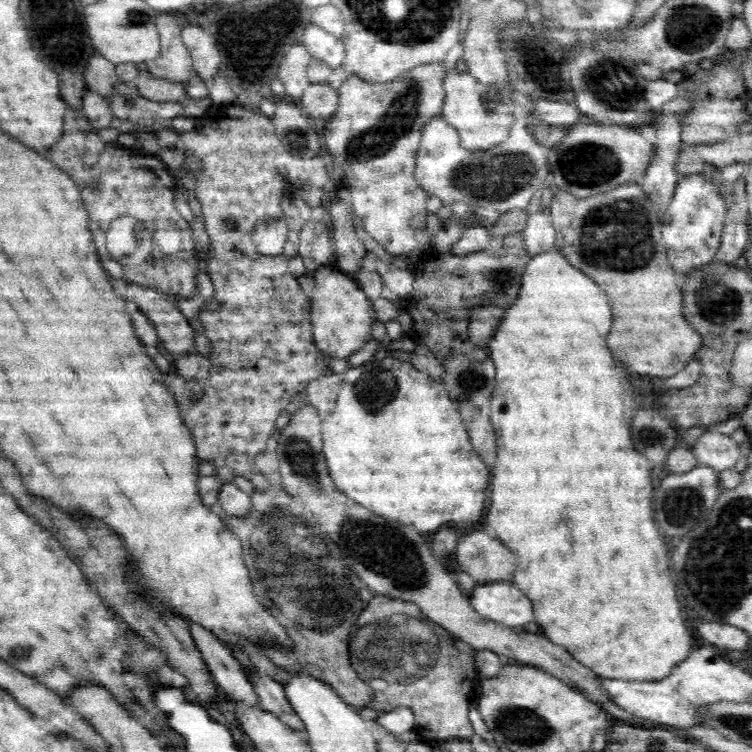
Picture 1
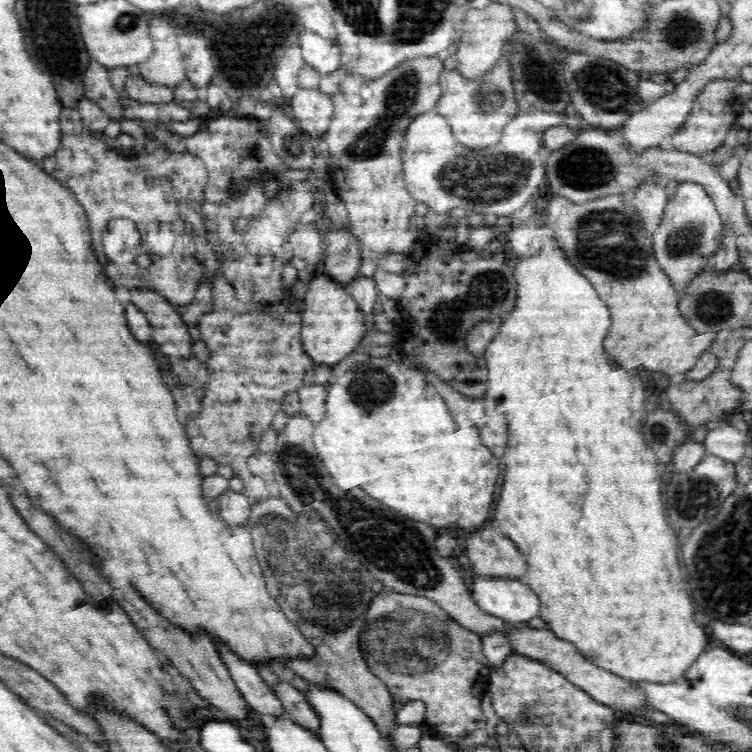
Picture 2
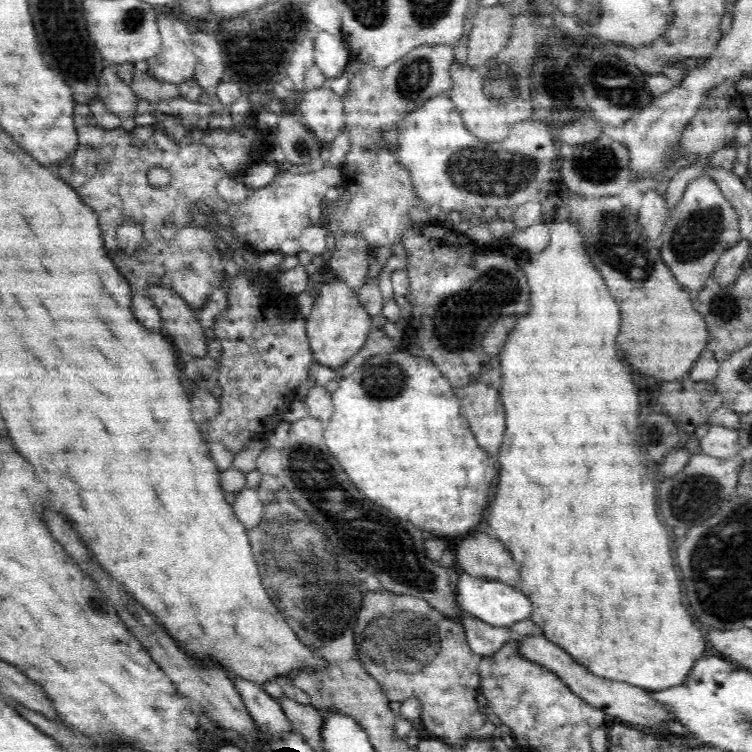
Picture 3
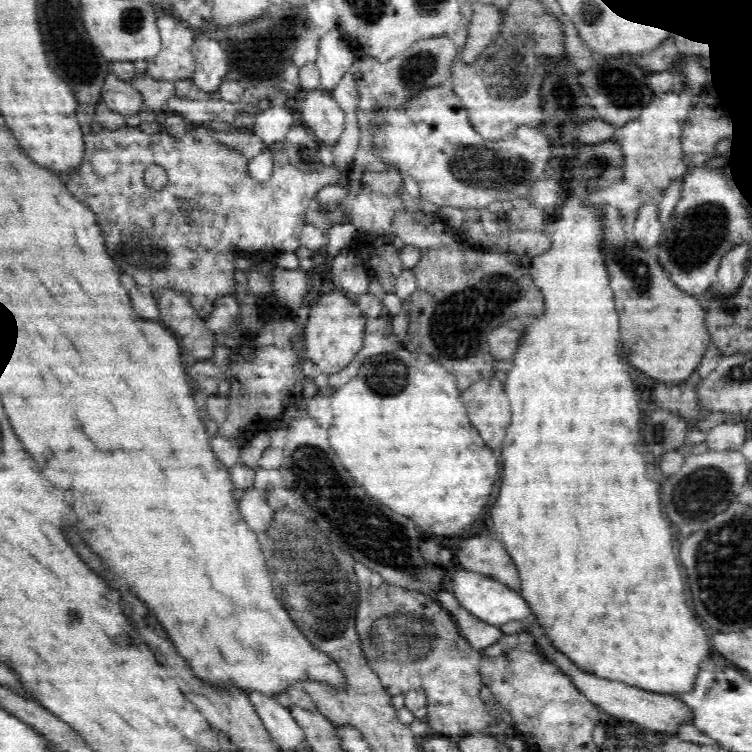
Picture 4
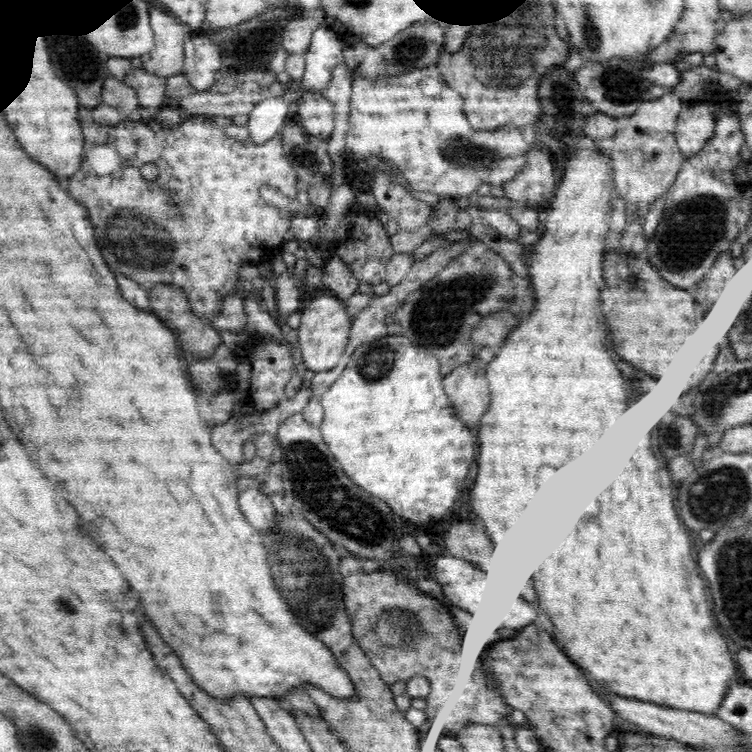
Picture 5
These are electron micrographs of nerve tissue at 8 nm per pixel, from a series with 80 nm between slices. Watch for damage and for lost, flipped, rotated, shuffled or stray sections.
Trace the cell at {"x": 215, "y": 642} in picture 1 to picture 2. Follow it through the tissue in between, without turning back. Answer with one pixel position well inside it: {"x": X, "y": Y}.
{"x": 259, "y": 696}

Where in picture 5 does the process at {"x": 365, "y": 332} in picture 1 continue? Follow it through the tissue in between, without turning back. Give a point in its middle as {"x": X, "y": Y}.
{"x": 324, "y": 335}

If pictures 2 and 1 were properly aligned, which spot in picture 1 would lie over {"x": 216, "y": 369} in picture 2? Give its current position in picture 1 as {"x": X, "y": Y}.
{"x": 224, "y": 366}

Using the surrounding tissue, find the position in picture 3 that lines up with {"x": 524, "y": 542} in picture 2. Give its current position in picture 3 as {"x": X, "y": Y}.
{"x": 516, "y": 545}

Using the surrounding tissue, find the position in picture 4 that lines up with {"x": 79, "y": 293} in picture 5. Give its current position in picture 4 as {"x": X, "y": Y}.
{"x": 88, "y": 299}

